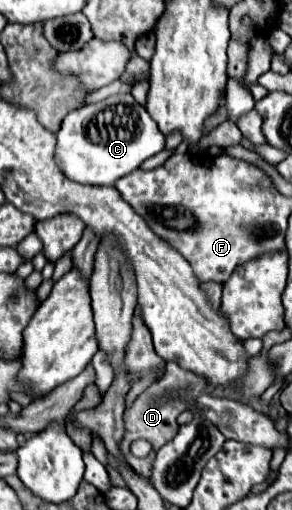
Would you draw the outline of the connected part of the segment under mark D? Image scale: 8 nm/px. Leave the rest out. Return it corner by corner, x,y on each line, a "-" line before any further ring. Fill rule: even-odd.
167,363
165,377
163,377
157,385
153,385
153,389
145,389
145,391
135,399
133,407
125,411
125,441
123,441
121,451
125,453
127,463
129,463
133,469
137,469
137,473
141,473
143,477
149,477
149,465
153,463
155,453
157,453
165,443
169,443
169,441
177,435
177,431
179,431
177,417
179,417
179,413
183,413
183,411
189,407
187,399
193,401
193,397
197,397
197,393
201,393
203,389
207,389
207,387
205,387
205,381
201,381
201,377
197,377
195,373
189,373
189,371
181,369
177,363
-
137,439
147,439
147,441
153,445
153,451
151,451
147,457
143,457
143,459
133,457
133,453
129,451
131,443
137,441

